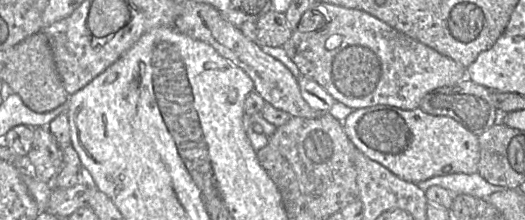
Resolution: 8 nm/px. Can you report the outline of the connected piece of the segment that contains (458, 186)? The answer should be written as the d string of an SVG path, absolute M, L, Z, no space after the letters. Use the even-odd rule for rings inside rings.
M478 172L435 176L417 185L424 192L431 186L441 186L453 195L469 194L480 198L488 198L496 190L496 185L490 184Z

